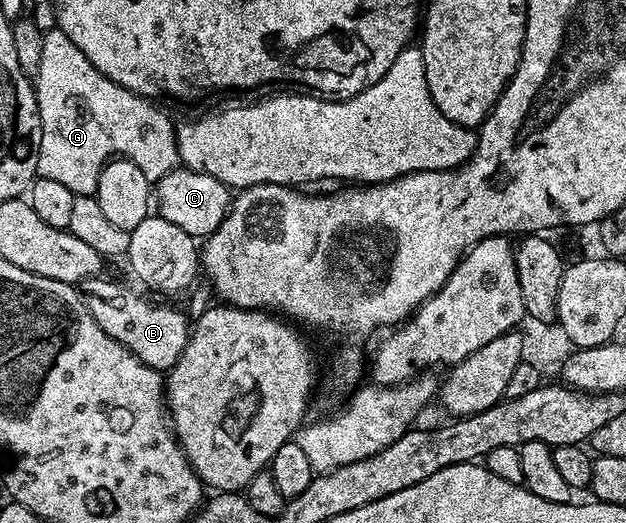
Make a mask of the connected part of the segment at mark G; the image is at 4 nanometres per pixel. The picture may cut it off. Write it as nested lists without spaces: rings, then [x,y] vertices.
[[[58,28],[48,29],[45,33],[44,49],[41,52],[41,63],[38,67],[38,74],[33,78],[35,85],[35,98],[38,106],[39,113],[41,114],[42,122],[42,142],[41,150],[38,151],[38,177],[54,180],[60,182],[60,184],[66,186],[71,190],[75,196],[92,196],[97,191],[98,180],[100,172],[106,165],[106,163],[116,157],[122,157],[131,159],[137,167],[143,172],[145,178],[149,180],[151,184],[158,183],[160,178],[164,177],[165,174],[171,172],[175,168],[180,167],[181,158],[179,152],[179,143],[176,142],[177,128],[176,125],[172,124],[170,118],[157,107],[148,97],[139,96],[133,94],[132,91],[125,90],[124,87],[117,86],[109,78],[105,78],[103,74],[91,62],[85,57],[85,54],[81,50],[77,49],[77,46],[70,41],[69,36]]]

